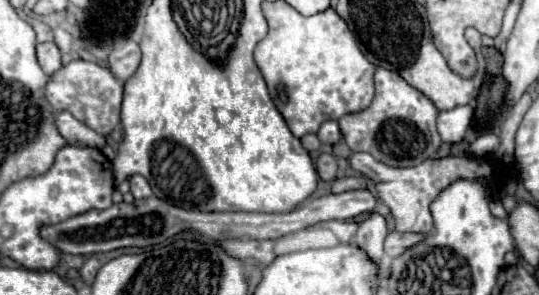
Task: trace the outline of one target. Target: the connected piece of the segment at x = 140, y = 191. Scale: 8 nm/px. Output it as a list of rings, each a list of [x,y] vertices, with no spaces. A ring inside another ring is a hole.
[[[135,174],[135,176],[129,178],[129,182],[131,182],[131,192],[133,192],[135,198],[149,198],[149,196],[153,196],[151,186],[147,184],[147,180],[143,176]]]

